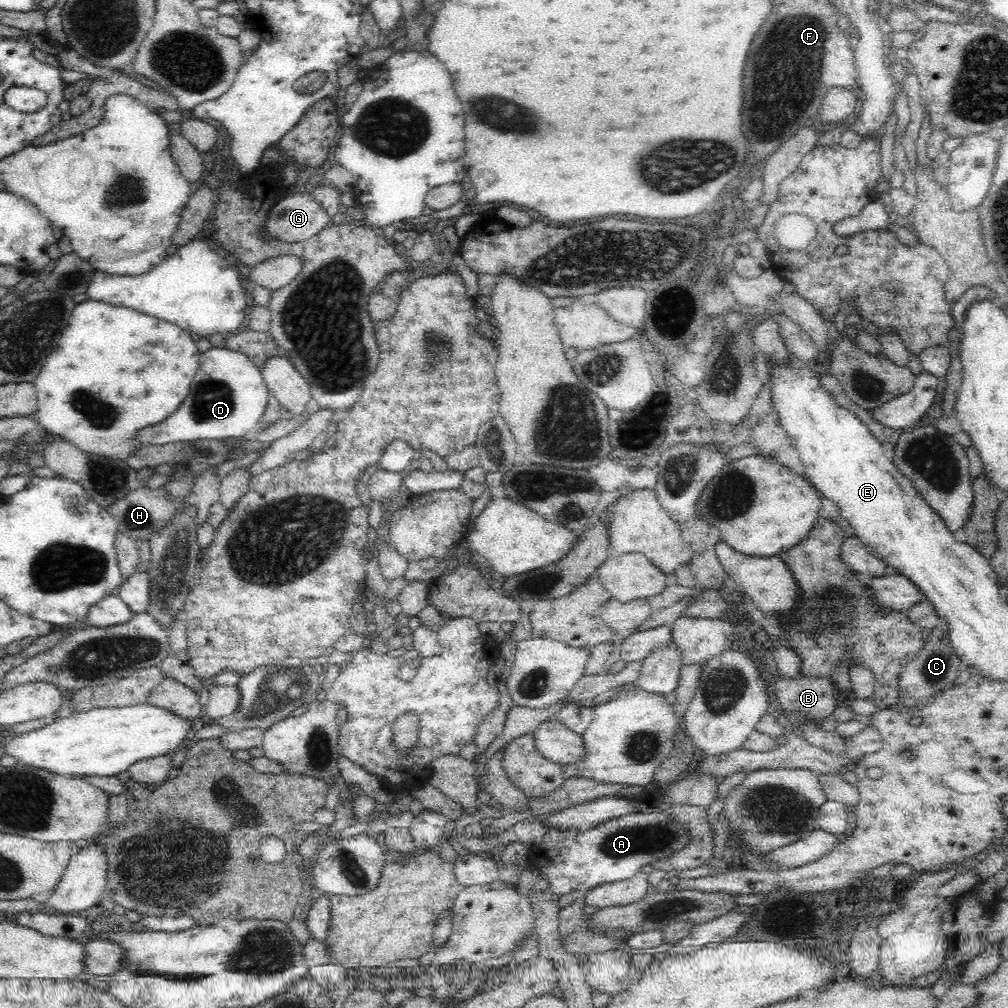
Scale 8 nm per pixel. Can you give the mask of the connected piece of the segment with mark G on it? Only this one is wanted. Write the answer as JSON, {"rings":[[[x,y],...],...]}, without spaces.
{"rings":[[[294,194],[276,202],[266,218],[266,230],[278,241],[296,243],[312,239],[332,220],[312,194]]]}

